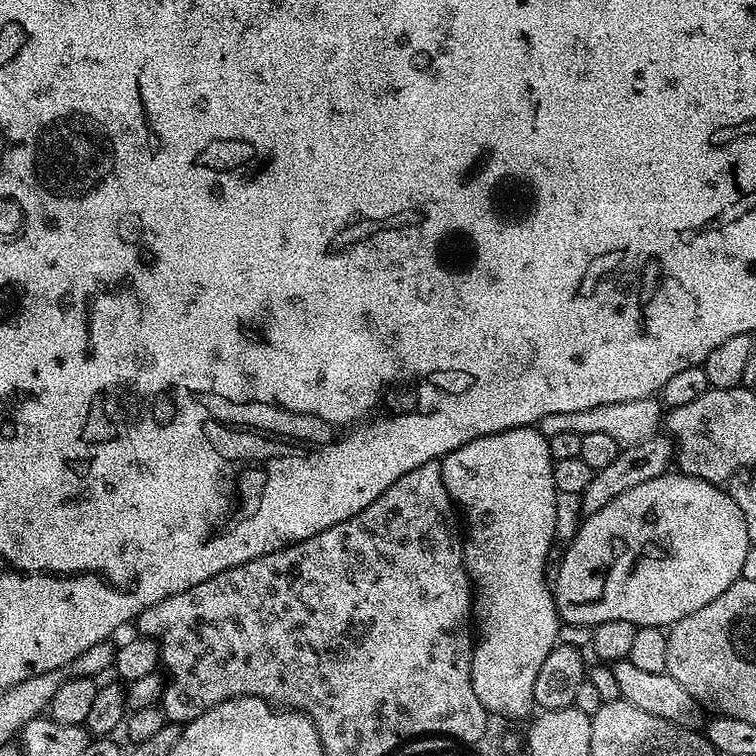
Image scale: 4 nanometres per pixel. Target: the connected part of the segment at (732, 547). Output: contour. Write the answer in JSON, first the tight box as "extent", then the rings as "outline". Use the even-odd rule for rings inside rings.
{"extent":[560,470,753,628],"outline":[[[670,470],[664,476],[650,478],[626,494],[618,494],[602,510],[591,513],[571,537],[564,561],[560,564],[560,588],[572,608],[564,608],[563,619],[572,624],[595,626],[602,622],[630,622],[637,628],[662,628],[678,623],[686,614],[702,610],[718,594],[741,579],[744,563],[753,540],[748,533],[748,519],[740,509],[739,499],[718,484],[697,476]]]}

